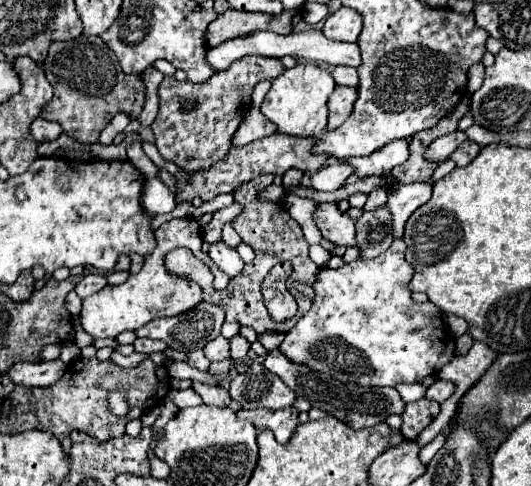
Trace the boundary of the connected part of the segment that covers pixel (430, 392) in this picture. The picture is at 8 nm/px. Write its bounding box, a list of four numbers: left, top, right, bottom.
[426,379,454,403]

